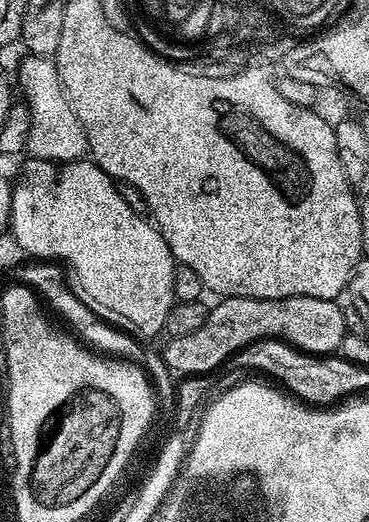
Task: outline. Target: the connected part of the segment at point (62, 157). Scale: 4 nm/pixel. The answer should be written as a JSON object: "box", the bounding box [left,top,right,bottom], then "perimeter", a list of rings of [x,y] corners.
{"box":[20,54,88,165],"perimeter":[[[25,54],[23,58],[20,63],[20,87],[24,90],[23,102],[30,109],[27,154],[44,159],[36,161],[47,161],[52,165],[73,163],[76,159],[85,158],[88,155],[86,133],[70,105],[55,62],[47,55]]]}

